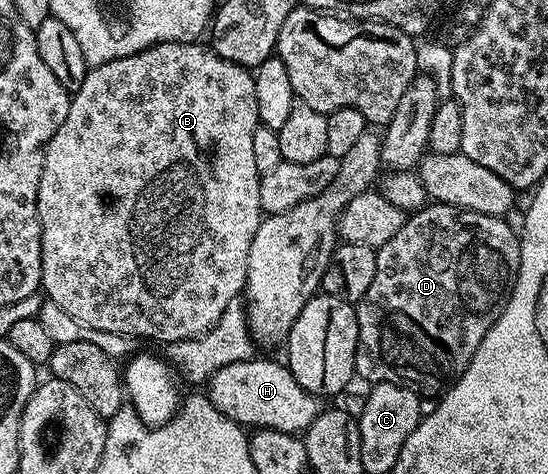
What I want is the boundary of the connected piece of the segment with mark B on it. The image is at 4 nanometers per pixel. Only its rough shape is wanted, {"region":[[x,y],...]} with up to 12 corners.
{"region":[[251,70],[87,72],[40,175],[41,292],[208,332],[264,214]]}

